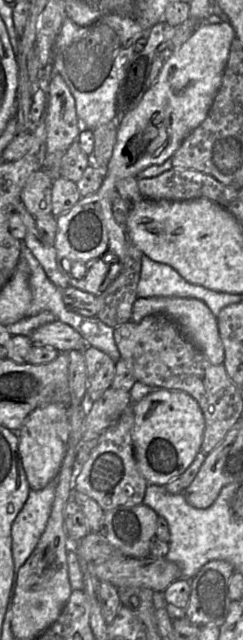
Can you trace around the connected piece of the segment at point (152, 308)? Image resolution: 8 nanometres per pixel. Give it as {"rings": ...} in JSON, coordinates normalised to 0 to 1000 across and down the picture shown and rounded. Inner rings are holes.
{"rings":[[[568,464],[547,475],[539,502],[568,505],[601,494],[638,491],[708,498],[733,508],[749,523],[815,544],[872,569],[918,569],[926,550],[901,522],[893,495],[835,470],[749,464]]]}

